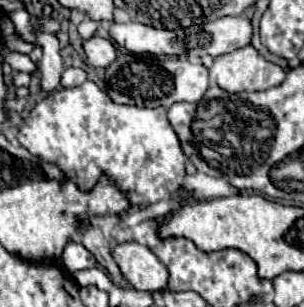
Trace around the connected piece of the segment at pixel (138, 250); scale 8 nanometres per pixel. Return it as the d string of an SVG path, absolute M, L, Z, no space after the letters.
M120 243L112 249L114 261L118 263L126 281L138 291L160 291L168 287L168 269L166 265L144 245L140 243Z

